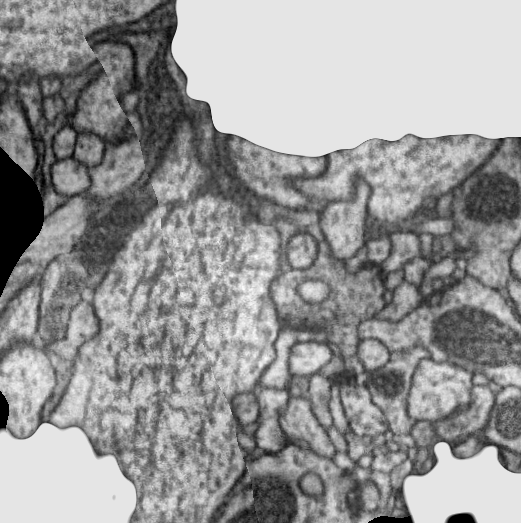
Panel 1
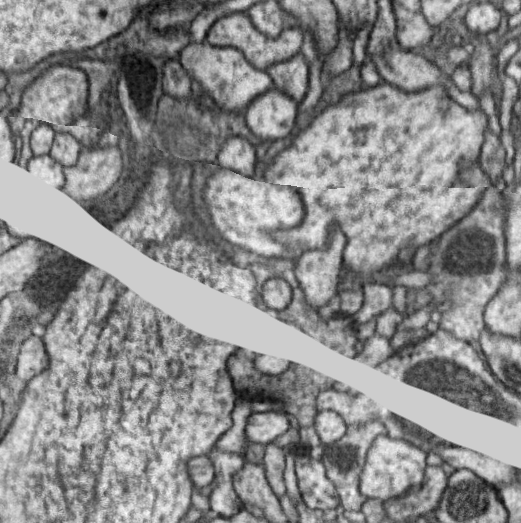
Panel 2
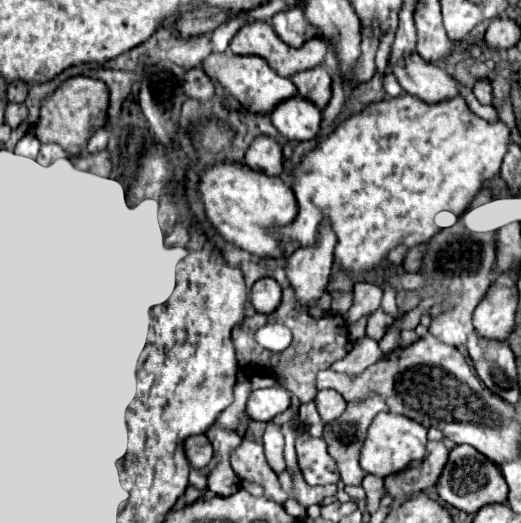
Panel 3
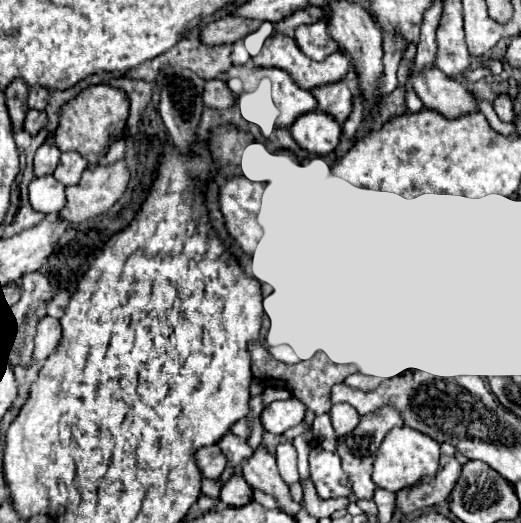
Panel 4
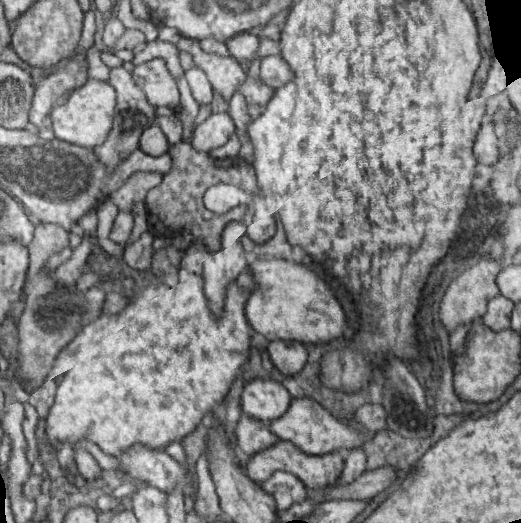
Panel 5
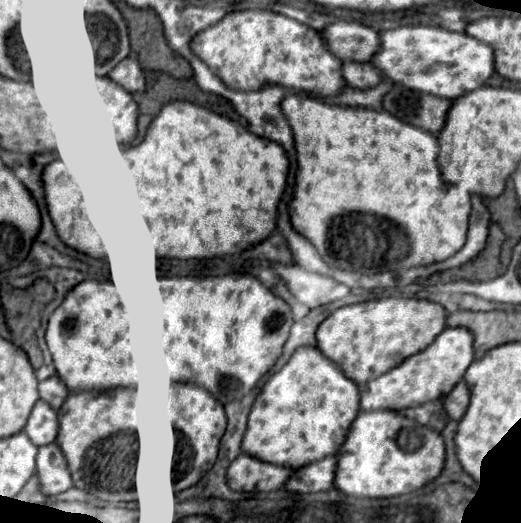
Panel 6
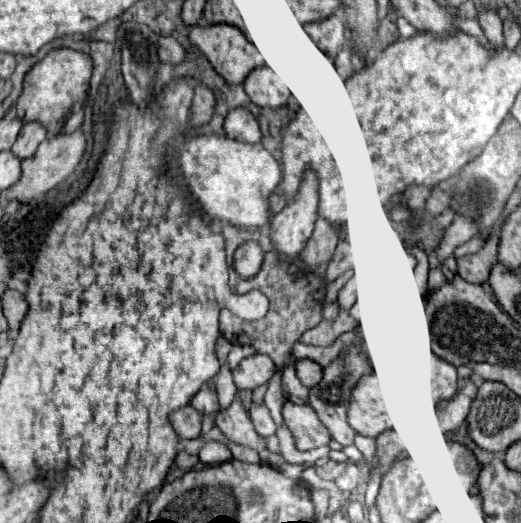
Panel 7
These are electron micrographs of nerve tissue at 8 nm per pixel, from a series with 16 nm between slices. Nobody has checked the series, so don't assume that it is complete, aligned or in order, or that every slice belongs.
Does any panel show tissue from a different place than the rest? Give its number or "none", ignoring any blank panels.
6

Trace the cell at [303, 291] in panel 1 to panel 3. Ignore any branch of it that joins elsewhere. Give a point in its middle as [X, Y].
[274, 337]

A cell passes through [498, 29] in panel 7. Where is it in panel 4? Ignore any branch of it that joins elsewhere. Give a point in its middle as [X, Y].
[504, 105]

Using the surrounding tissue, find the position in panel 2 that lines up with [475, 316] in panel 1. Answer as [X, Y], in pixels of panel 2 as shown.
[447, 367]

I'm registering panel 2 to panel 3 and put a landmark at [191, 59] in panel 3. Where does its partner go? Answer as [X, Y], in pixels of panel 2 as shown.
[168, 50]

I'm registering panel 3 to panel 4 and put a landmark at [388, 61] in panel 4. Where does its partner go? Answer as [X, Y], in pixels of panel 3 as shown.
[367, 47]

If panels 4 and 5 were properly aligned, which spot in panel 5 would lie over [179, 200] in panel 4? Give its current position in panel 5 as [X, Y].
[384, 306]

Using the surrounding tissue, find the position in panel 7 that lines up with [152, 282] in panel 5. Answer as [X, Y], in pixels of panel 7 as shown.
[340, 228]

